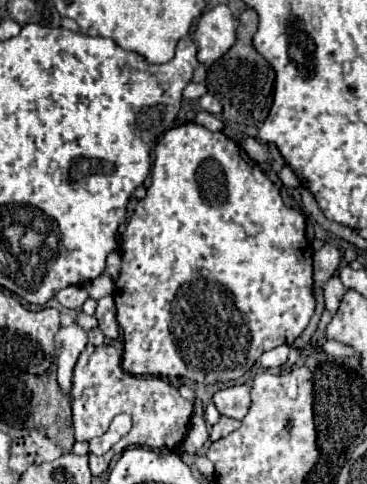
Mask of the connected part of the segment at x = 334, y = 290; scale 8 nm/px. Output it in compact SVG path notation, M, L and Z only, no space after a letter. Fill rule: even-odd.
M335 273L335 275L323 285L323 295L325 295L325 307L327 307L327 311L331 311L331 313L337 311L343 293L345 293L345 287L343 287L339 275Z

